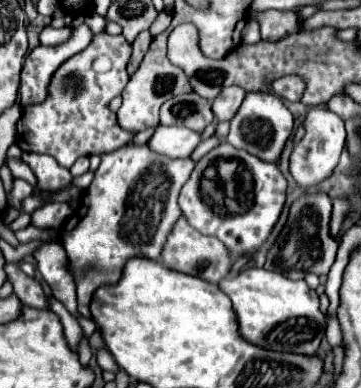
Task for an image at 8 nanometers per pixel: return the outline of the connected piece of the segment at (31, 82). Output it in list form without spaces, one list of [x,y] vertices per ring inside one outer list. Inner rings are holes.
[[[87,25],[75,27],[71,41],[55,47],[37,45],[25,59],[23,71],[21,71],[21,91],[19,91],[19,103],[23,107],[35,105],[47,99],[49,95],[49,81],[53,73],[75,53],[83,51],[91,43],[93,33]]]

